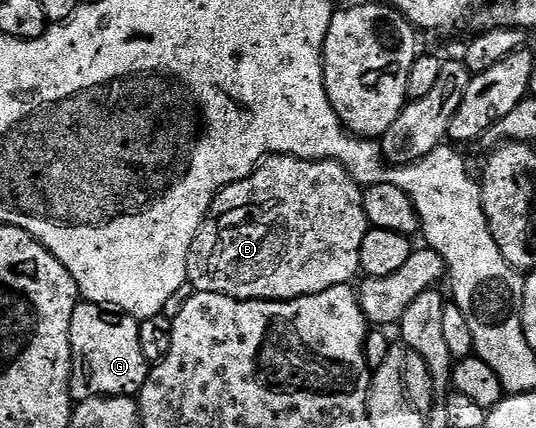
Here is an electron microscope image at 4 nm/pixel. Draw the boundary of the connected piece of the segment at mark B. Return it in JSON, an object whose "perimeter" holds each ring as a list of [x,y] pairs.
{"perimeter":[[[279,155],[265,157],[249,177],[227,185],[212,200],[208,216],[201,223],[188,256],[188,285],[198,293],[217,293],[237,297],[239,301],[293,301],[299,297],[309,297],[330,287],[355,282],[355,277],[360,273],[362,239],[366,239],[369,228],[368,216],[364,210],[364,189],[357,185],[354,178],[337,161],[303,161],[297,157]]]}

